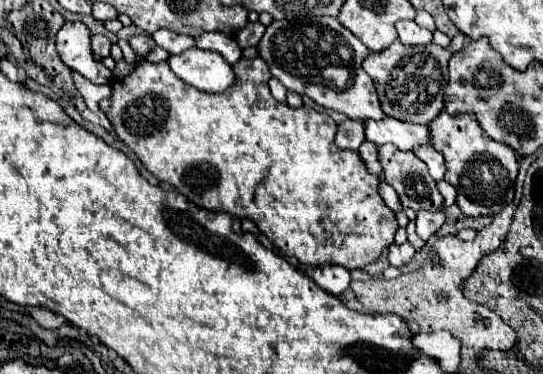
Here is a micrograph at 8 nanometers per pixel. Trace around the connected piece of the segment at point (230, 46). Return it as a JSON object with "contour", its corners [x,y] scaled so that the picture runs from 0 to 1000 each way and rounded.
{"contour":[[[374,88],[374,94],[359,99],[359,126],[400,136],[425,174],[444,158],[444,131],[440,131],[436,110],[422,94],[411,94],[411,88]]]}

